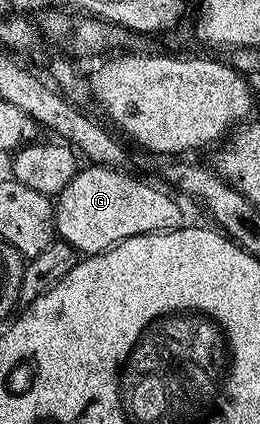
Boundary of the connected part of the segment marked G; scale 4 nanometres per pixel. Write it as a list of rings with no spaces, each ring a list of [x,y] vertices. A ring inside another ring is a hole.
[[[87,164],[76,169],[73,180],[57,195],[55,232],[80,255],[99,254],[110,246],[142,234],[160,234],[184,225],[183,210],[166,189],[158,190],[123,168]]]

